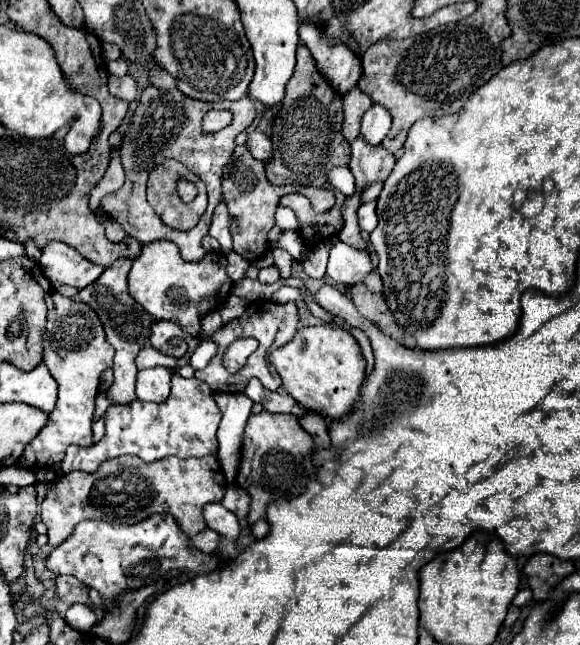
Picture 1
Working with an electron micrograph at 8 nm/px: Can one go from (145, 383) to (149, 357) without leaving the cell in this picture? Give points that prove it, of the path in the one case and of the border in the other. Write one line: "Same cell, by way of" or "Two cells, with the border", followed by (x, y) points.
Two cells, with the border (138, 369), (163, 366), (174, 370)

